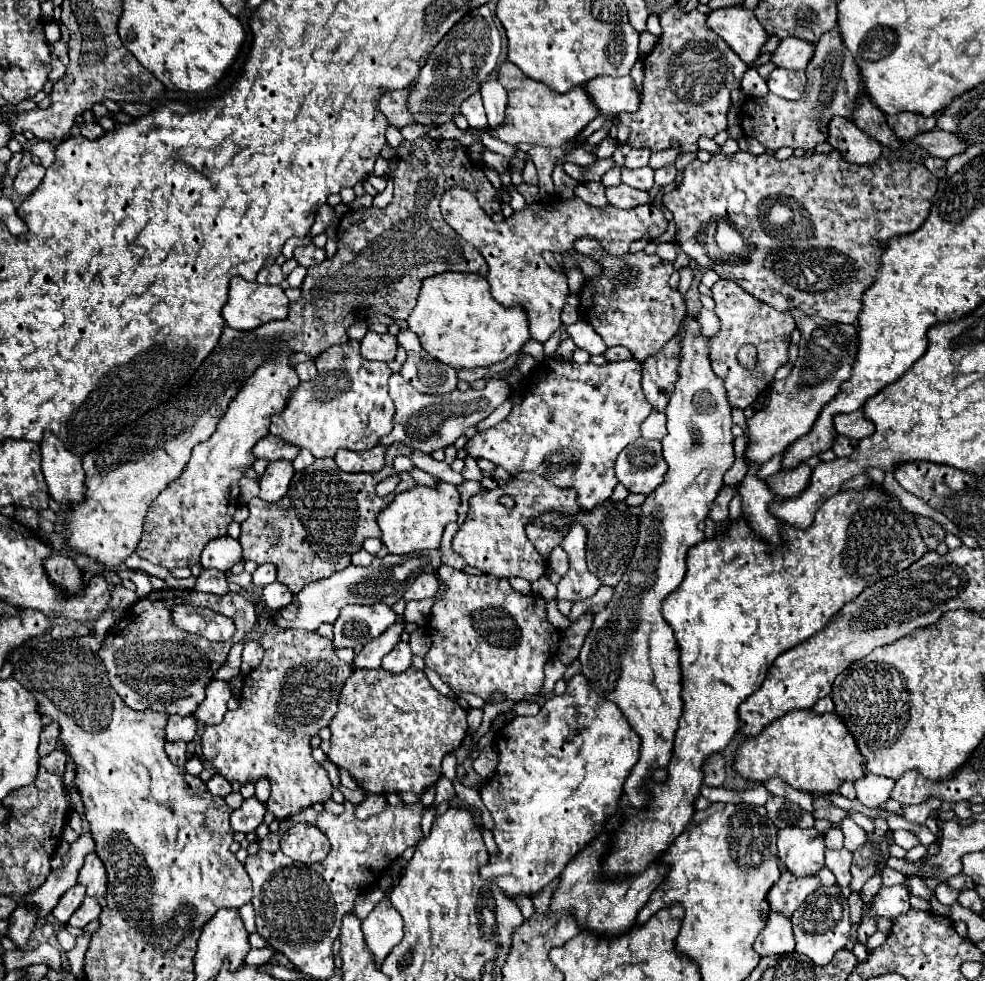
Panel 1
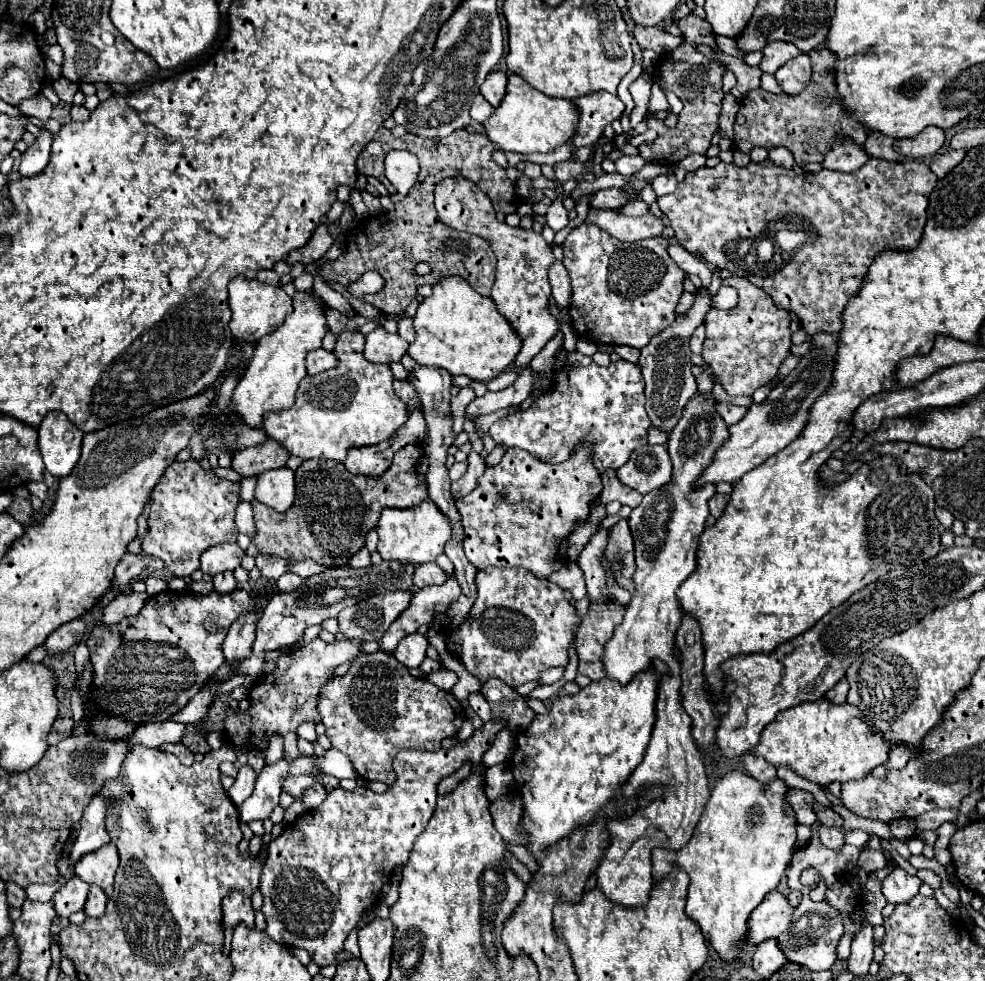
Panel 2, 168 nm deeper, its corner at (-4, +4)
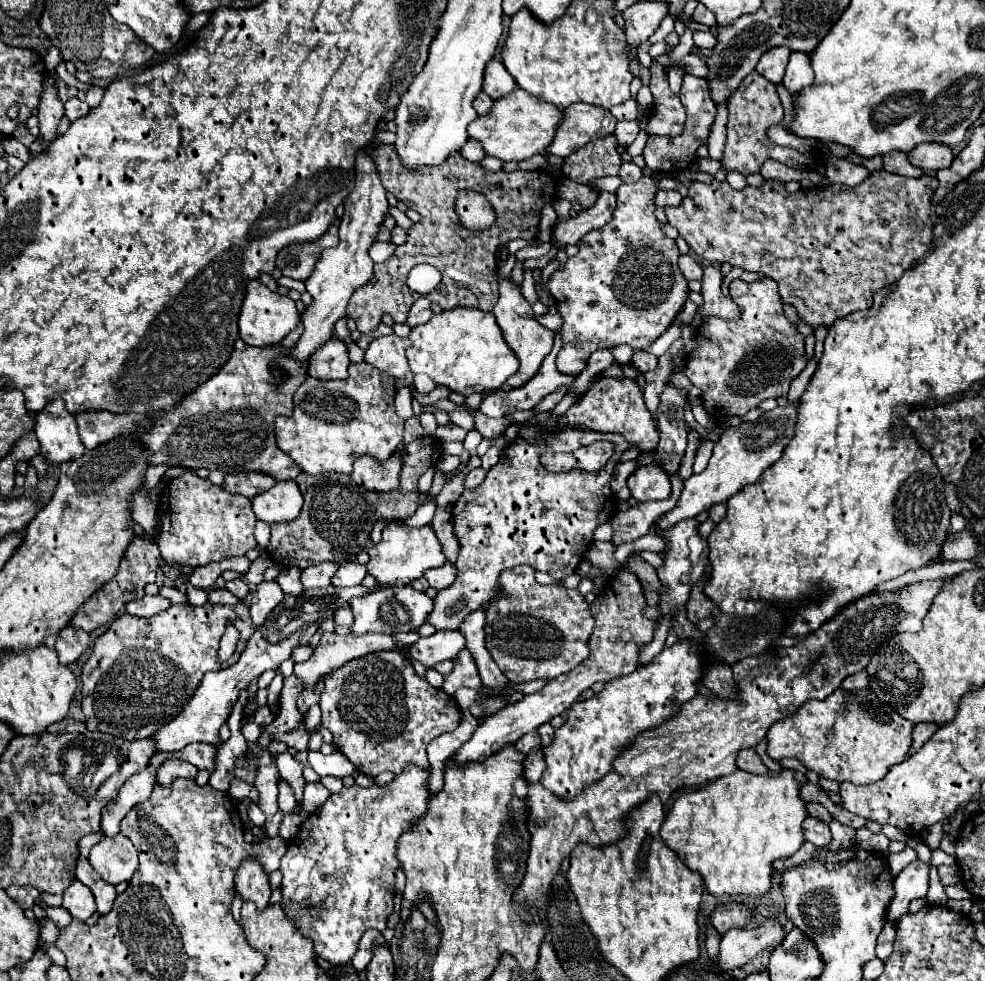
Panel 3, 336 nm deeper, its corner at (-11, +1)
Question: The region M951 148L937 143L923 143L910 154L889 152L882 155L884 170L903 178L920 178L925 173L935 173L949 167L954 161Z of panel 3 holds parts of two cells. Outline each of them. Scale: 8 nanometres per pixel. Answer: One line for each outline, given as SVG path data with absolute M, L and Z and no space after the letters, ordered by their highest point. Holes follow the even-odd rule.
M923 143L910 154L907 154L911 165L918 167L925 173L935 173L949 167L954 161L954 156L951 148L941 146L937 143Z
M889 152L881 156L883 160L884 170L894 173L894 175L902 175L903 178L920 178L925 172L919 170L918 167L911 165L907 154L903 152Z

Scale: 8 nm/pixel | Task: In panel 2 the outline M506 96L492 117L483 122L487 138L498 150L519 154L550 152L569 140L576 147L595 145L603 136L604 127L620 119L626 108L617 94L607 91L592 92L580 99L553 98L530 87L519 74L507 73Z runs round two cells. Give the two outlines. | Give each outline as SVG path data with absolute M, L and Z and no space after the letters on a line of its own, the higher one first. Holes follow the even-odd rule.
M507 73L506 96L492 117L483 122L487 138L498 150L519 154L550 152L576 134L580 112L572 100L553 98L530 87L519 74Z
M592 92L573 101L580 112L576 134L571 141L576 147L595 145L603 136L604 127L620 119L626 108L617 94Z

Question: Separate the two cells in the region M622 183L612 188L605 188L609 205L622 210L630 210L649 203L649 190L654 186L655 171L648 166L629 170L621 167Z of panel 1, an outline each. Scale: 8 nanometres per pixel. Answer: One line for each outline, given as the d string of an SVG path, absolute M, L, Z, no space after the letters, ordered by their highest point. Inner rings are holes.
M643 166L642 168L629 170L626 167L621 167L621 179L622 183L631 188L637 188L637 190L642 190L649 192L654 186L654 174L655 171L648 166Z
M624 183L612 188L605 188L605 195L609 205L622 210L630 210L649 203L648 192L631 188Z

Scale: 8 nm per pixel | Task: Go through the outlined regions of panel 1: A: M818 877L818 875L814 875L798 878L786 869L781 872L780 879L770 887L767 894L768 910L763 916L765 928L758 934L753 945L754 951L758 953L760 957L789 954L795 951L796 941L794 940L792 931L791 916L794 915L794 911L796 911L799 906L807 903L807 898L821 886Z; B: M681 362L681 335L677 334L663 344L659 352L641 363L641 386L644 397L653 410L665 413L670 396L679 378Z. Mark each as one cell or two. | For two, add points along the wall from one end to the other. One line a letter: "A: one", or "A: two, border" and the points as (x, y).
A: two, border (790, 919), (779, 913), (772, 913), (768, 917), (767, 923)
B: one

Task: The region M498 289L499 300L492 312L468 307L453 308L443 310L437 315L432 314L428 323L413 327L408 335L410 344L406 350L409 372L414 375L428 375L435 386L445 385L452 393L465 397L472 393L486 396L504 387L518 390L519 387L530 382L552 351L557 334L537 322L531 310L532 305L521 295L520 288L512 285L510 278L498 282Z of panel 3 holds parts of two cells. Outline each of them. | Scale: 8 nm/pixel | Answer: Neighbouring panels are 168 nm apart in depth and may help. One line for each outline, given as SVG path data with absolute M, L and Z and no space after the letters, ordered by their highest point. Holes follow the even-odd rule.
M510 278L498 282L498 289L499 300L495 308L492 309L492 314L495 315L504 342L511 348L516 360L519 360L518 371L508 377L507 381L505 381L505 387L518 390L519 387L530 382L530 379L534 378L535 374L538 374L544 359L552 351L554 338L557 334L537 322L531 310L532 305L521 295L520 288L512 285Z
M460 307L432 314L428 323L411 329L406 350L409 372L425 374L435 386L445 385L452 393L467 397L472 393L486 396L505 387L505 381L518 371L519 360L503 340L492 312Z

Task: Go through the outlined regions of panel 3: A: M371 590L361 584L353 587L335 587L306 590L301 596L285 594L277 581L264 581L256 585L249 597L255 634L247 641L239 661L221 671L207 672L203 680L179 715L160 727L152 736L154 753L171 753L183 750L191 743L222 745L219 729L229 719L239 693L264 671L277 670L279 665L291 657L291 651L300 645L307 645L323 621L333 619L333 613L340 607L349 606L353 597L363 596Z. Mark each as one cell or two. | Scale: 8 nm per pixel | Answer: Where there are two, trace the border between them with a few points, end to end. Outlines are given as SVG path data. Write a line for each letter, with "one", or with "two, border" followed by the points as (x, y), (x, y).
A: two, border (285, 594), (266, 616), (266, 619), (256, 628)

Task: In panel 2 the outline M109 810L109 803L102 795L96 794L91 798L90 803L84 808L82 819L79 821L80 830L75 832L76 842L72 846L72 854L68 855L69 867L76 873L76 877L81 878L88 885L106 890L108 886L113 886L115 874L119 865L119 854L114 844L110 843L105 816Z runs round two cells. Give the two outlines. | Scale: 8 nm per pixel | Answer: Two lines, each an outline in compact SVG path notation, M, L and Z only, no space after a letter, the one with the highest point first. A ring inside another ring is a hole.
M100 794L94 795L88 806L84 808L82 819L79 821L80 830L75 832L75 836L78 838L72 846L72 854L67 854L70 869L76 867L82 856L110 843L110 836L105 824L108 810L109 803Z
M109 843L99 850L82 856L73 870L76 877L81 878L88 885L95 885L106 890L108 886L114 885L118 865L118 851L114 844Z

